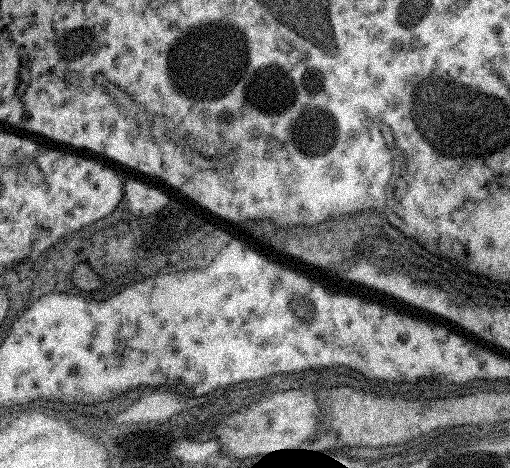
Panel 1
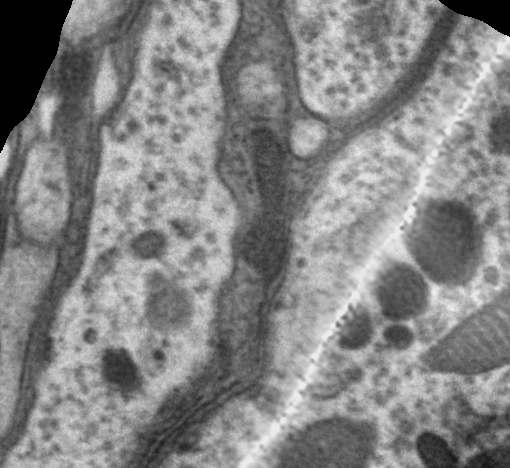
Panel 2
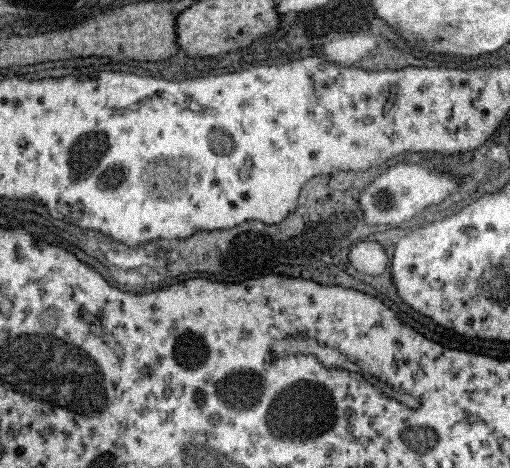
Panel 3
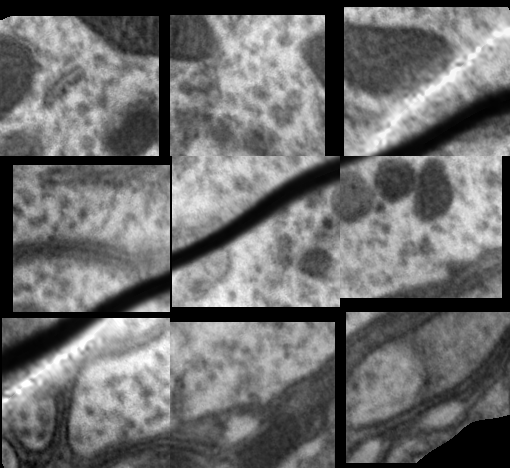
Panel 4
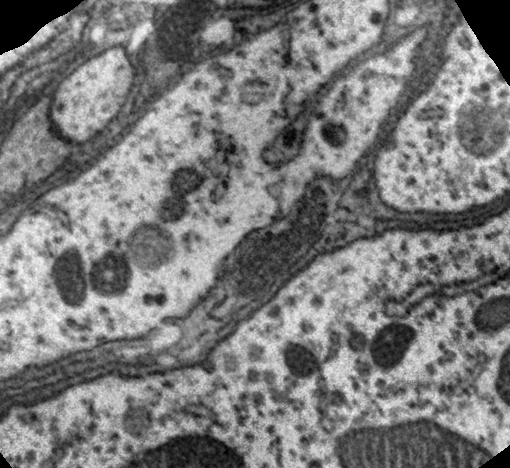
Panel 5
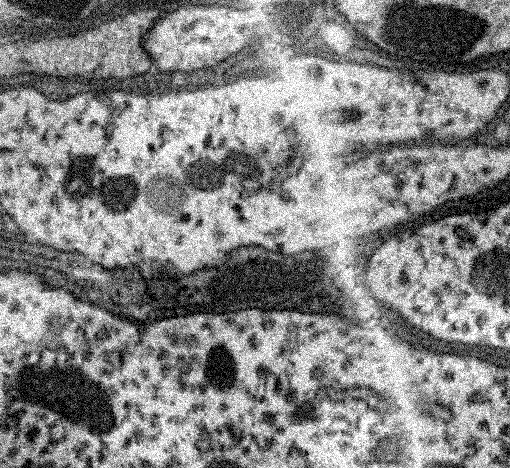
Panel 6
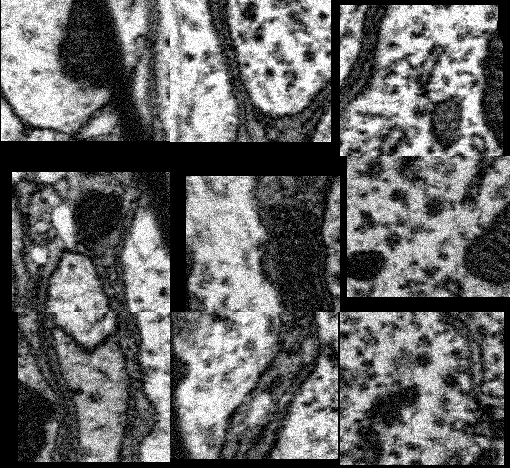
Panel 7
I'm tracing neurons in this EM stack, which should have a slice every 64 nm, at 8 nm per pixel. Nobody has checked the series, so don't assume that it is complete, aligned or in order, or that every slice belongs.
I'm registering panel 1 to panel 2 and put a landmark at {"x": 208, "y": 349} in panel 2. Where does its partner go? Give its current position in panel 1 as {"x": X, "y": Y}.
{"x": 364, "y": 264}

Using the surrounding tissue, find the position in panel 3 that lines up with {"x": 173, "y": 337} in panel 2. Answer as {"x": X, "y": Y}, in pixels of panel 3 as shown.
{"x": 138, "y": 191}

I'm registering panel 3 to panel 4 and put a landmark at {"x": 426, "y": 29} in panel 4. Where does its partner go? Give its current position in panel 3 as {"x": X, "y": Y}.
{"x": 8, "y": 391}

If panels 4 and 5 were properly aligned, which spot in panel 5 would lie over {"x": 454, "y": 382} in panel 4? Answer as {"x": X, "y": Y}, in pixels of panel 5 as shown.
{"x": 32, "y": 111}

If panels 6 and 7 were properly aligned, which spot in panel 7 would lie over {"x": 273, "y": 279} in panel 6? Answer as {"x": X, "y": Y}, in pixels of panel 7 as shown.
{"x": 286, "y": 246}

